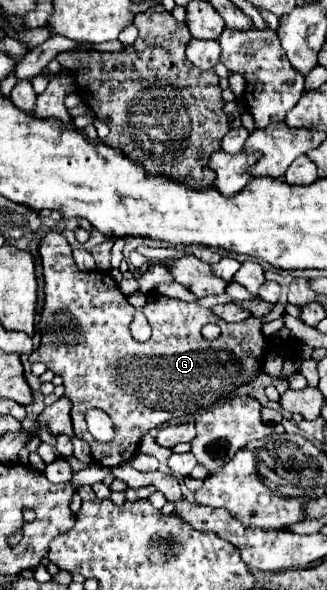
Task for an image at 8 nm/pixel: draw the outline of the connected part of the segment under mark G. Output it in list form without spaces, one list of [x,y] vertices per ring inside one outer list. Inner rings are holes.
[[[48,231],[40,243],[44,281],[46,281],[46,301],[40,319],[42,343],[30,355],[30,361],[42,361],[50,371],[62,375],[66,397],[72,401],[72,423],[74,435],[88,441],[92,449],[92,457],[104,467],[116,467],[128,463],[136,455],[136,447],[140,439],[150,431],[160,427],[162,423],[178,417],[188,417],[202,409],[212,407],[218,399],[234,393],[236,387],[256,379],[262,373],[264,359],[270,351],[276,351],[276,343],[268,339],[262,331],[262,319],[246,319],[242,323],[226,323],[226,321],[204,321],[200,315],[200,305],[186,303],[180,299],[164,297],[158,291],[148,293],[148,301],[144,307],[144,315],[152,325],[152,337],[146,343],[138,343],[130,335],[130,323],[134,319],[134,307],[122,295],[116,281],[102,271],[80,271],[72,259],[72,247],[62,233]],[[206,323],[216,323],[222,333],[216,341],[202,339],[200,329]],[[102,409],[114,423],[114,439],[110,443],[96,443],[96,439],[86,429],[86,411]]]

